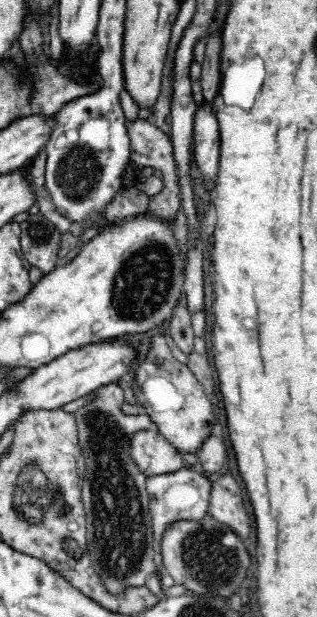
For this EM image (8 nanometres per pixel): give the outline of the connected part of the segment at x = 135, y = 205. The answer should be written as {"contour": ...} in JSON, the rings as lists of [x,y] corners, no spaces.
{"contour":[[[129,186],[119,192],[113,202],[105,210],[105,218],[110,221],[118,221],[118,218],[135,216],[146,213],[149,195],[135,186]]]}

